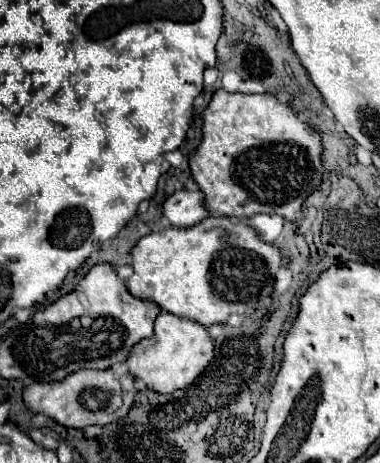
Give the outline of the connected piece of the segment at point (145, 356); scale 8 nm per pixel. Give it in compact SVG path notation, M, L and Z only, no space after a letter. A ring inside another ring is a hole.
M163 310L155 320L153 336L135 344L127 362L129 362L129 370L139 380L143 380L149 390L169 394L189 386L209 366L213 356L215 356L213 340L203 324L197 324L195 320L181 318L175 314L171 316L171 312Z

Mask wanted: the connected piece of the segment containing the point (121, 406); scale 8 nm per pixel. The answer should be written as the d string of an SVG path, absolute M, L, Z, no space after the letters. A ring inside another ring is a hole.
M77 370L61 382L33 382L25 388L25 404L39 414L53 418L67 428L85 428L95 424L111 424L127 416L135 400L135 376L131 372L115 374L107 370Z

